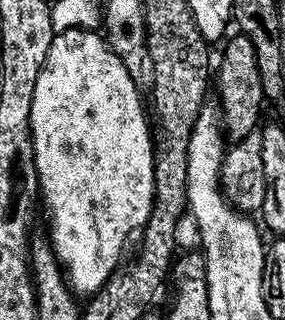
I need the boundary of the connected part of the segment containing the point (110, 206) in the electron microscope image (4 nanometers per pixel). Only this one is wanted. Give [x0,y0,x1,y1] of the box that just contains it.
[30,27,156,297]

